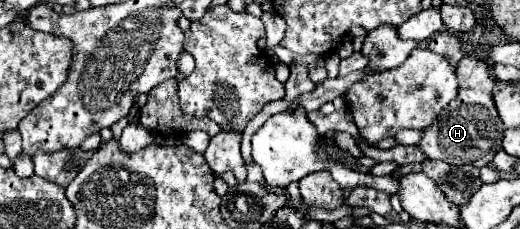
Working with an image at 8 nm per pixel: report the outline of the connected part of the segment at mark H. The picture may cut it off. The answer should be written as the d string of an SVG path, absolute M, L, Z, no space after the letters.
M464 56L456 66L458 78L458 96L440 112L436 124L422 130L422 138L418 146L432 158L450 164L472 164L482 168L492 162L494 154L502 150L502 136L504 128L498 118L493 94L496 80L490 74L490 68L484 60L474 56Z

